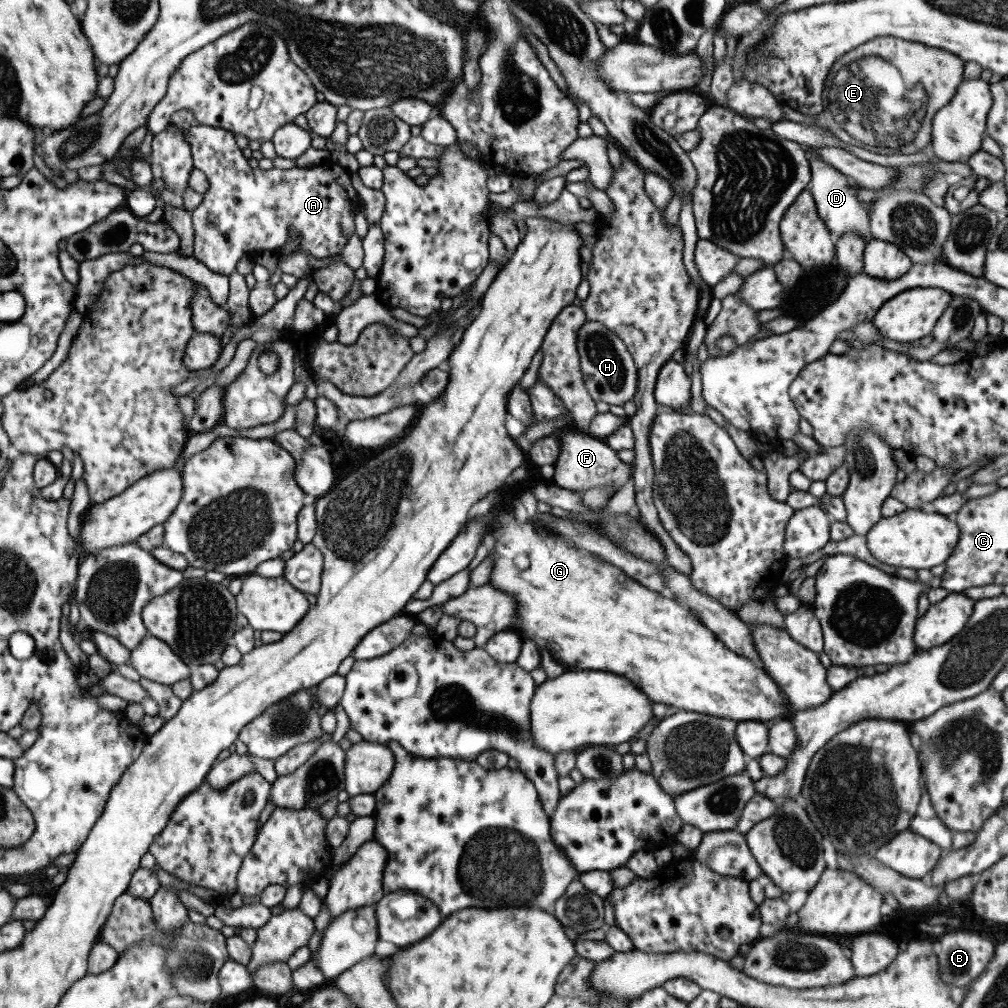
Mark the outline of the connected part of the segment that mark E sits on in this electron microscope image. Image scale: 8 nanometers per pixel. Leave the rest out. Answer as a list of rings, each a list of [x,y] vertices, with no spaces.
[[[891,36],[867,40],[840,56],[830,67],[821,91],[823,108],[816,117],[841,142],[868,152],[891,155],[923,150],[927,156],[933,156],[930,148],[933,115],[953,98],[957,86],[963,82],[964,63],[958,57],[951,52]]]

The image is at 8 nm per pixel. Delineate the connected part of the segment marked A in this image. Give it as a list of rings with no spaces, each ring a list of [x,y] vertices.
[[[193,123],[184,130],[184,140],[189,144],[192,167],[199,169],[205,177],[209,188],[202,194],[201,202],[189,213],[193,227],[192,256],[211,272],[228,277],[234,271],[237,261],[243,256],[263,250],[277,253],[287,241],[289,227],[299,232],[299,244],[293,251],[305,251],[317,258],[331,257],[340,254],[349,236],[355,232],[353,215],[355,208],[361,204],[353,186],[350,172],[343,167],[335,166],[334,172],[320,164],[310,168],[292,167],[267,170],[251,167],[248,160],[237,148],[234,135],[222,128],[213,128]]]

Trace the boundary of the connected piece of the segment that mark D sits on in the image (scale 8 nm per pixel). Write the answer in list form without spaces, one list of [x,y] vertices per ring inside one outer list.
[[[809,153],[807,157],[811,171],[807,189],[813,197],[816,213],[821,217],[825,228],[829,229],[833,239],[841,237],[841,234],[847,231],[855,231],[867,243],[872,236],[868,226],[867,205],[857,197],[858,186],[835,167],[821,161],[817,153]]]

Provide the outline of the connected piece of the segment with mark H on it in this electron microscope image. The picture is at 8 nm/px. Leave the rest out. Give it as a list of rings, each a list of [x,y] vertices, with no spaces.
[[[586,320],[577,330],[576,347],[581,378],[595,402],[601,400],[608,405],[623,406],[627,400],[633,400],[637,388],[636,368],[631,354],[614,332],[601,323]]]

